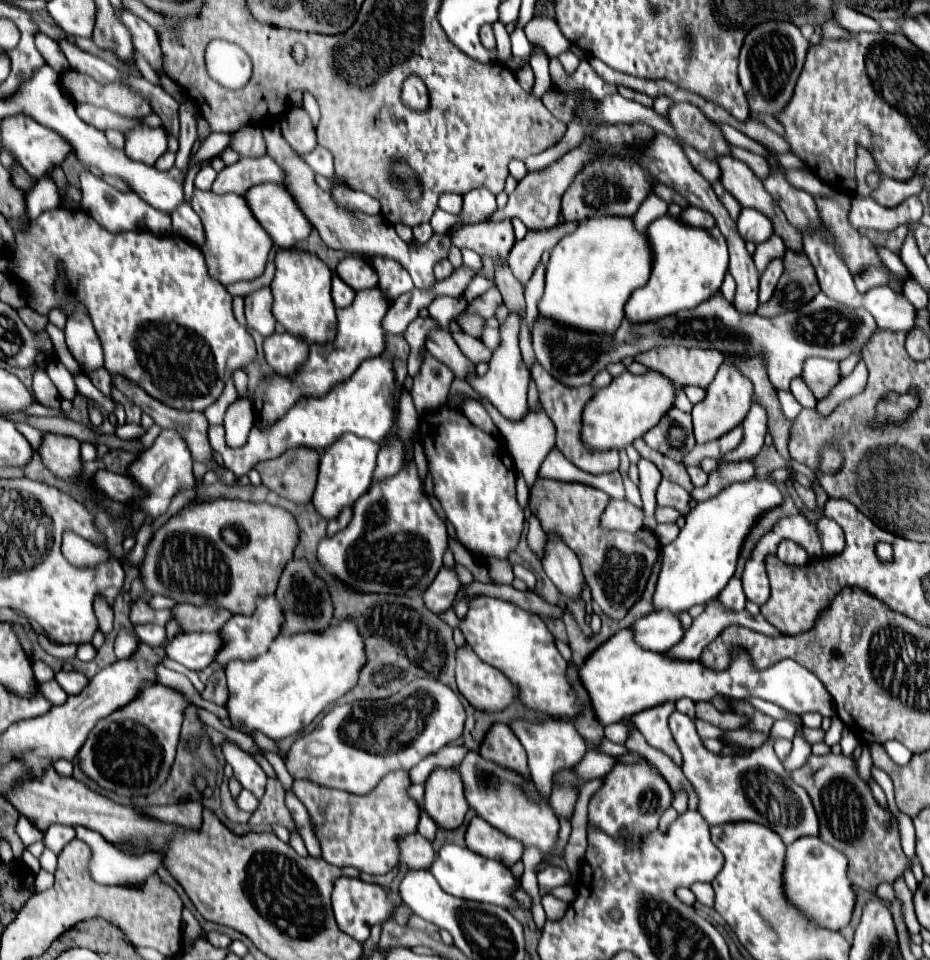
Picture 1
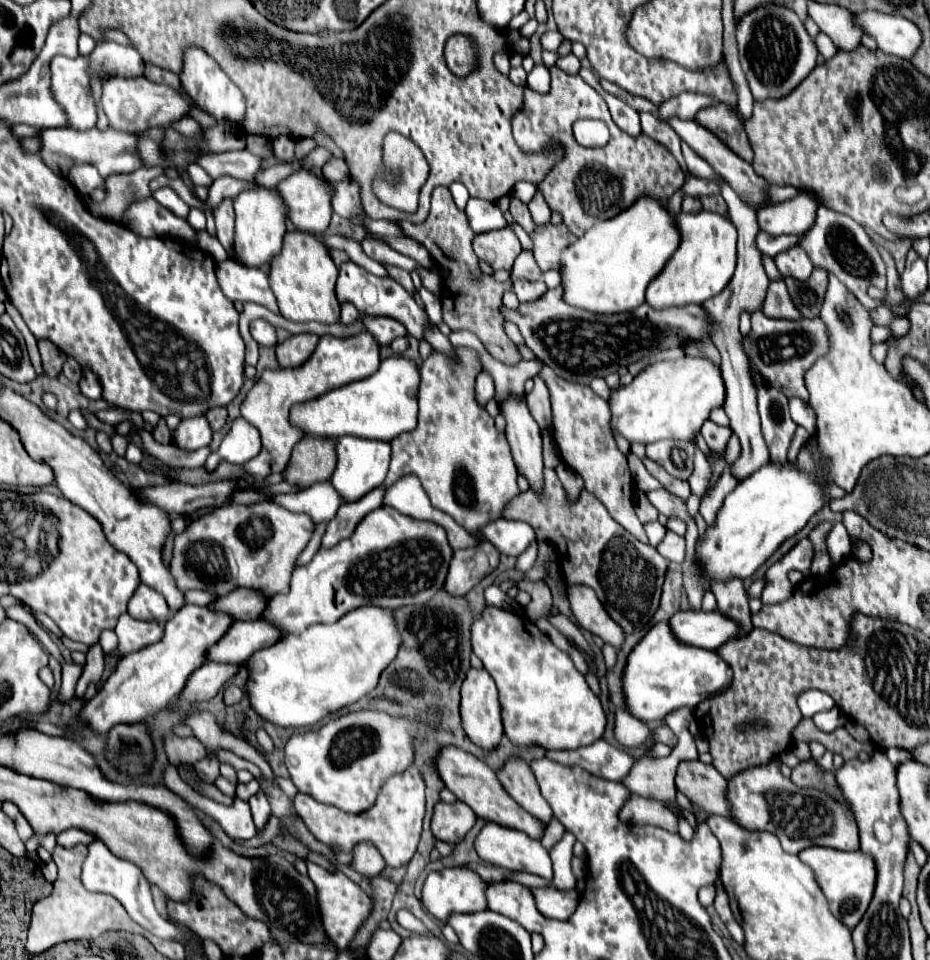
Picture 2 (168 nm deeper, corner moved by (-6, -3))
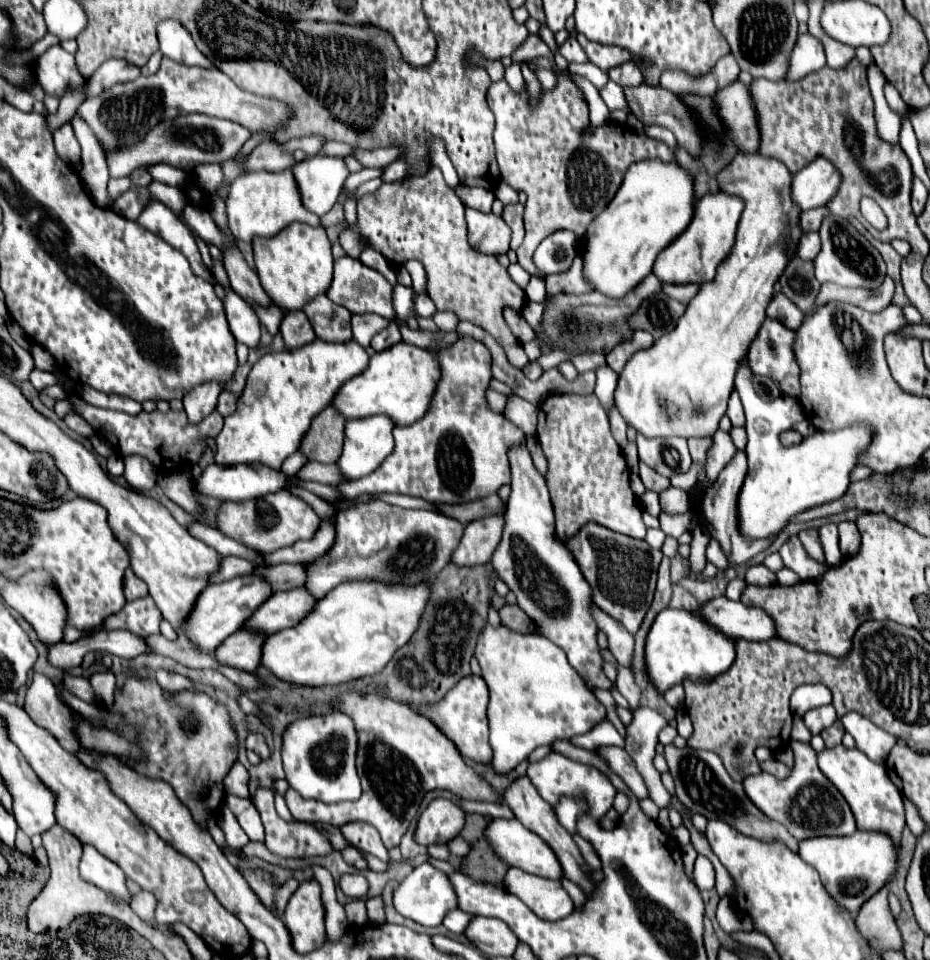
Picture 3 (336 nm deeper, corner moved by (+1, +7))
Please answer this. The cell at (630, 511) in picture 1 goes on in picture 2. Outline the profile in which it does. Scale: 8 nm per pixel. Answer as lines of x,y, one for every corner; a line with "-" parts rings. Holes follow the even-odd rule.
543,366
539,376
545,380
551,394
553,440
559,448
561,460
565,462
565,466
569,466
569,470
577,472
583,478
585,490
595,494
595,498
603,502
603,506
607,508
609,516
615,518
615,522
619,522
637,540
647,542
647,534
633,506
633,494
635,494
633,476
629,472
625,454
621,454
611,434
609,402
597,396
587,384
567,382
559,378
549,366

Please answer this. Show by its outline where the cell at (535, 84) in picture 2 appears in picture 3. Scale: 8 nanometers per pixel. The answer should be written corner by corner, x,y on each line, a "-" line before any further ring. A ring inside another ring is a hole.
536,68
536,70
534,70
534,74
536,74
536,78
540,80
540,84
542,84
546,90
550,90
550,88
554,88
554,86
556,86
556,76
554,76
554,72
552,72
552,70

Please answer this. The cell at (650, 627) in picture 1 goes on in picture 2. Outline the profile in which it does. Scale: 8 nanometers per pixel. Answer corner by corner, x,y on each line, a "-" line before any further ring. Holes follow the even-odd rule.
719,610
677,612
669,622
681,642
707,650
717,650
725,642
741,638
741,626

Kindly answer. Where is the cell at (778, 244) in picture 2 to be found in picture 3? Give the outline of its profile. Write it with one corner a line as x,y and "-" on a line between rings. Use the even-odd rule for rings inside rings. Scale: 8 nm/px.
822,206
818,210
810,210
810,212
802,212
800,218
798,218
798,224
800,224
800,230
802,232
818,232
820,228
820,218
828,214
828,210

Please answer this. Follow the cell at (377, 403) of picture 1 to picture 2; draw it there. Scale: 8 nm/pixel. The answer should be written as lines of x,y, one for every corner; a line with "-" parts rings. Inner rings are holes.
391,356
381,360
381,366
373,376
335,388
317,400
297,404
291,412
291,422
311,436
339,438
351,434
389,442
403,432
415,430
419,382
419,366
415,360
405,356

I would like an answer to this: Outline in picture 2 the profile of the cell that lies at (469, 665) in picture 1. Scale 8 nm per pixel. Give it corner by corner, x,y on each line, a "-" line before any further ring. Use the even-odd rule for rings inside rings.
471,668
467,672
467,678
461,686
461,726
467,734
467,738
477,744
483,750
495,750
503,736
503,724
501,724
501,706
497,696
497,686
491,680
487,670
475,670

